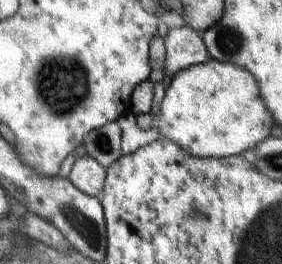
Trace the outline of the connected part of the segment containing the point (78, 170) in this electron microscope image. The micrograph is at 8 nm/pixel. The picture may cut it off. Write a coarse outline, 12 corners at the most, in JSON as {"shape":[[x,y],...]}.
{"shape":[[93,157],[77,158],[68,179],[100,198],[107,169]]}

